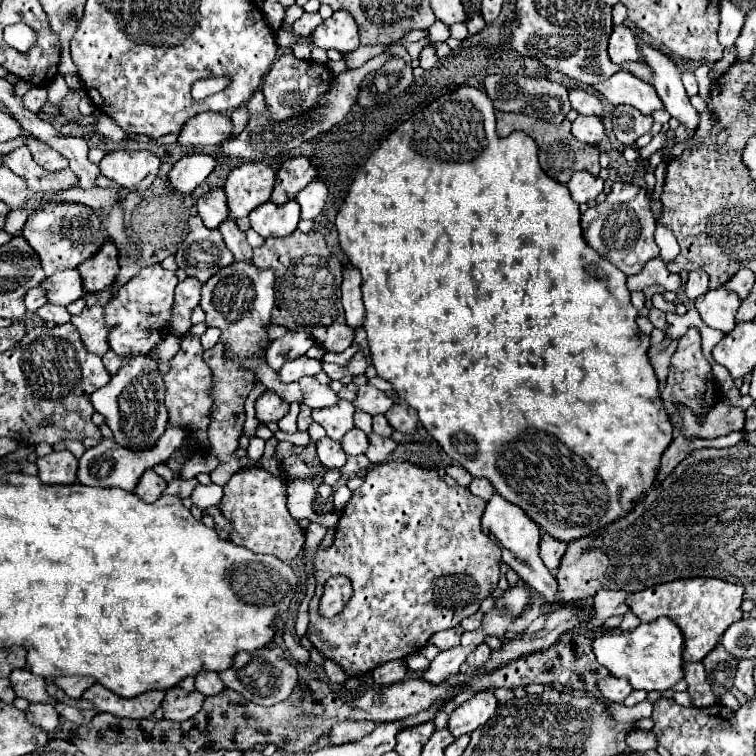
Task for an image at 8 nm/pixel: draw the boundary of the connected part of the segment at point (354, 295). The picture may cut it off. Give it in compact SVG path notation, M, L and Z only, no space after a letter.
M345 266L343 270L343 284L341 284L341 302L345 308L345 316L347 316L347 326L349 328L357 328L363 324L363 300L361 300L361 274L355 266Z

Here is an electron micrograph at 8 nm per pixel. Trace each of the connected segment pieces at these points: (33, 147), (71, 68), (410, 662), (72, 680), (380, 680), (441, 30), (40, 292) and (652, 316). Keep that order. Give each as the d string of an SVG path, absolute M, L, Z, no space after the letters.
M25 136L23 138L25 146L31 150L33 154L33 160L43 166L45 170L49 172L57 172L57 170L65 170L69 164L67 164L67 158L63 158L61 154L57 154L51 146L45 146L45 142L33 138L33 136Z
M63 48L63 52L61 52L59 72L63 72L63 76L65 76L65 74L77 74L77 68L75 68L75 64L73 64L71 54L69 54L69 50L67 50L67 48Z
M411 654L411 656L405 658L405 662L407 662L407 666L409 666L411 670L415 670L415 672L423 672L423 670L427 670L427 666L429 666L429 660L427 660L423 654Z
M59 676L55 678L55 684L69 696L69 698L81 698L85 688L95 684L95 678L89 676Z
M391 660L373 670L373 680L377 686L391 686L405 678L407 666L401 660Z
M437 20L437 22L431 26L431 30L429 30L429 40L431 40L431 42L447 42L449 36L451 36L449 26L443 24L443 22L439 22L439 20Z
M37 286L33 290L27 292L25 296L25 306L29 312L35 312L37 308L41 308L43 304L47 304L47 298L45 298L45 288L43 286Z
M651 308L649 310L649 322L653 322L653 326L655 328L659 328L659 330L667 330L667 320L665 320L665 312L661 312L661 310L657 310L657 308Z

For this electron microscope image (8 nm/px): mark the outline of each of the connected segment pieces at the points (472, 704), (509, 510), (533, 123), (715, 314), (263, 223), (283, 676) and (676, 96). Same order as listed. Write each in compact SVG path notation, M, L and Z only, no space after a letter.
M477 692L473 698L465 700L449 714L447 728L455 738L463 734L471 734L495 714L495 708L497 708L497 700L493 692Z
M495 494L495 496L487 502L487 508L485 508L483 518L481 518L481 528L483 528L487 534L491 534L491 536L501 544L503 562L509 564L509 568L515 570L517 576L519 576L527 586L535 588L549 604L555 604L557 580L555 580L555 576L545 568L543 560L539 558L539 540L541 540L541 530L539 530L539 526L535 526L533 520L529 520L519 506L513 506L511 502L505 502L505 498L501 498L499 494Z
M495 112L495 114L497 114L497 134L501 138L505 138L511 132L517 132L517 130L527 132L529 136L533 136L533 140L539 146L539 164L541 164L543 172L547 176L551 176L553 180L557 180L561 184L567 184L571 174L577 172L577 170L587 170L593 176L599 174L599 170L601 170L601 166L599 166L599 148L587 146L587 144L575 140L571 136L571 122L569 120L563 120L561 124L549 124L549 122L541 122L537 118L529 118L525 114L501 114L501 112Z
M725 288L709 290L707 294L695 300L695 308L701 320L711 328L721 330L723 334L735 328L735 314L739 306L741 306L739 296L733 290L725 290Z
M295 200L287 204L273 204L265 202L249 214L251 228L261 234L263 238L269 236L289 236L299 222L299 206Z
M271 644L263 650L255 652L241 652L235 656L235 664L219 674L227 688L239 692L247 700L253 700L259 706L273 706L277 702L283 702L289 698L293 688L297 686L297 670L295 666L285 658L283 650L277 644Z
M639 40L637 46L641 58L653 70L653 88L657 90L657 96L661 98L665 110L689 130L695 130L699 126L699 114L689 102L689 96L681 82L681 70L675 60L643 40Z

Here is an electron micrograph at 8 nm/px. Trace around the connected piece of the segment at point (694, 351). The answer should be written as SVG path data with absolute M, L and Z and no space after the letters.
M689 328L687 334L679 340L675 354L671 356L669 376L665 390L661 392L663 402L671 402L673 406L689 408L697 418L703 418L713 406L722 401L722 398L713 398L719 393L719 388L711 370L711 364L705 360L701 352L701 334L697 328Z

